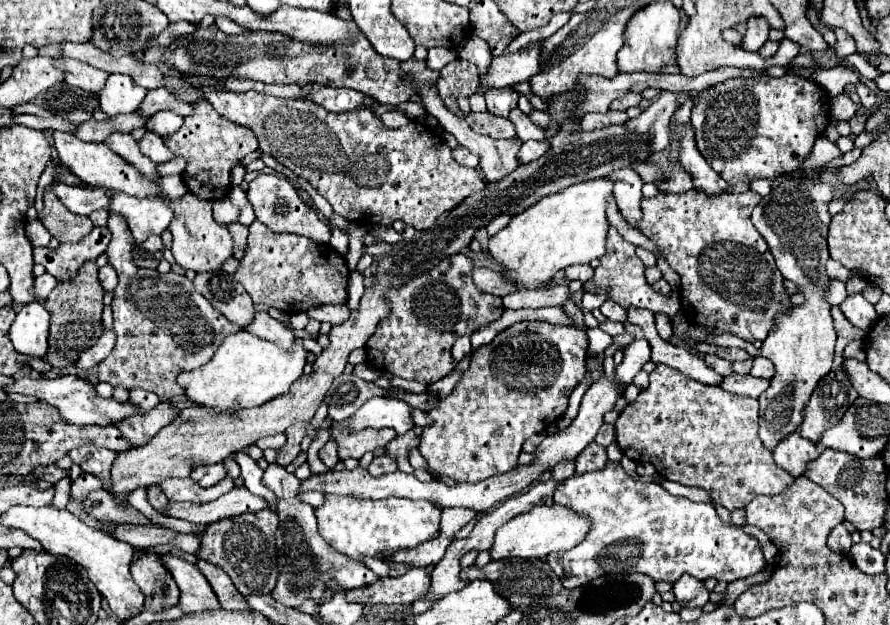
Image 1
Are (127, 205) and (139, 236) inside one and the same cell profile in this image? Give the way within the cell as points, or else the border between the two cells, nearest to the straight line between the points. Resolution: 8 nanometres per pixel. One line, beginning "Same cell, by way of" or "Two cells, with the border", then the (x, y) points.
Same cell, by way of (142, 220)

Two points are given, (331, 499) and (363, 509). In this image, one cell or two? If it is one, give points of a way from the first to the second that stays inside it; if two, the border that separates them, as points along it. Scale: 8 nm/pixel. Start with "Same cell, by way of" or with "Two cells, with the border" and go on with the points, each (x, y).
Same cell, by way of (345, 510)

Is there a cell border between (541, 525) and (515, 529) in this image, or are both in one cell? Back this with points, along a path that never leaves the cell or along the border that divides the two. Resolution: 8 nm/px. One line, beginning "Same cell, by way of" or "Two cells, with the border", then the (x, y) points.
Same cell, by way of (528, 531)

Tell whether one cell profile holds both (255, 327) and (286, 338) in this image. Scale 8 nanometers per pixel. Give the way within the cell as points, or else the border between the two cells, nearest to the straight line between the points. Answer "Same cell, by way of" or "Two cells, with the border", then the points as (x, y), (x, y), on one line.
Same cell, by way of (271, 333)

